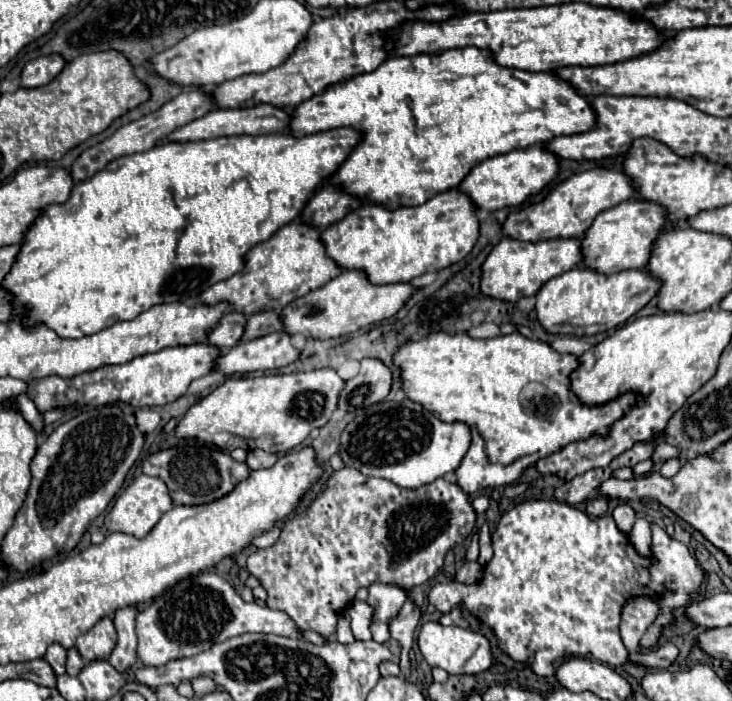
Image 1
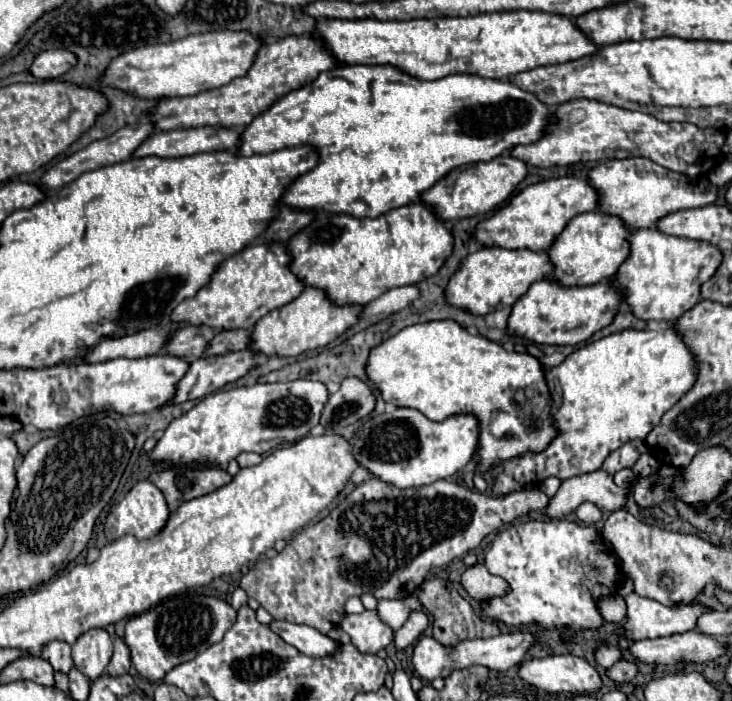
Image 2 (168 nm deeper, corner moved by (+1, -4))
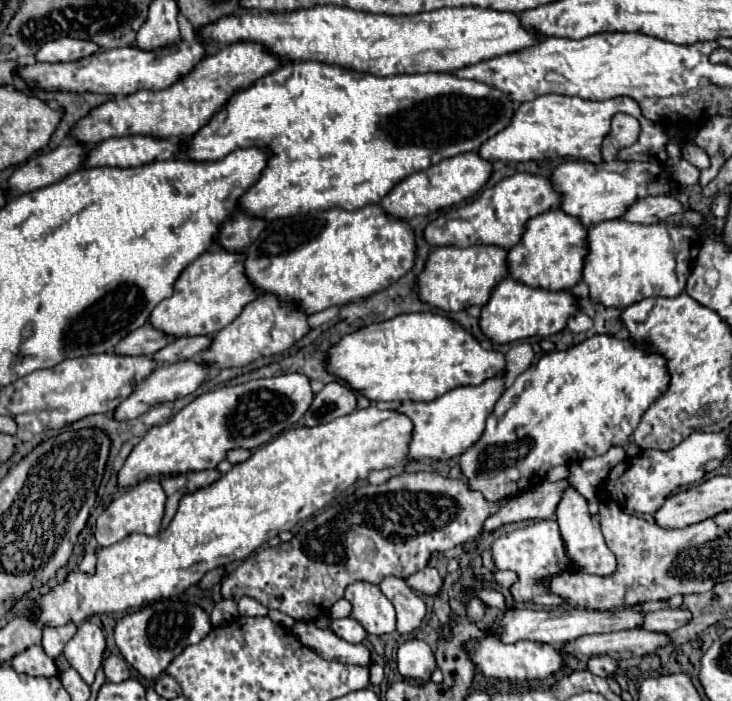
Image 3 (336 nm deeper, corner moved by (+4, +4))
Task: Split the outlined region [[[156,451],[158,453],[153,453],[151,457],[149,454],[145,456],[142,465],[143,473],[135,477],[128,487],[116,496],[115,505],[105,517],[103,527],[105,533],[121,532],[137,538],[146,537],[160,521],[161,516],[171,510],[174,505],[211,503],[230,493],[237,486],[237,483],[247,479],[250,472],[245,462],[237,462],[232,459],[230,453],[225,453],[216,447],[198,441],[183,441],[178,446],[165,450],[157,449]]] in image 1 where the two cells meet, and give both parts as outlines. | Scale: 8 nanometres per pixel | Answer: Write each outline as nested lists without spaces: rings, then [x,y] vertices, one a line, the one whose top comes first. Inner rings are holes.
[[[183,441],[178,446],[156,451],[158,453],[153,453],[151,457],[149,454],[145,456],[142,474],[162,479],[174,505],[211,503],[230,493],[237,483],[247,479],[250,472],[245,462],[237,462],[230,453],[198,441]]]
[[[139,474],[135,477],[128,487],[120,491],[115,499],[115,505],[105,517],[103,527],[105,533],[121,532],[137,538],[146,537],[160,521],[161,516],[174,507],[165,482],[145,474]]]

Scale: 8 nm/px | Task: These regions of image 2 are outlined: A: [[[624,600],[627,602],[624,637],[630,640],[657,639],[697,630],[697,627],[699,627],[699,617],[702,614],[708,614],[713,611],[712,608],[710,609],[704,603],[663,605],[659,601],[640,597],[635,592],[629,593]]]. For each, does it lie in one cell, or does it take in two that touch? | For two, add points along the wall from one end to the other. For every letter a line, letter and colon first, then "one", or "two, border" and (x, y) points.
A: one

